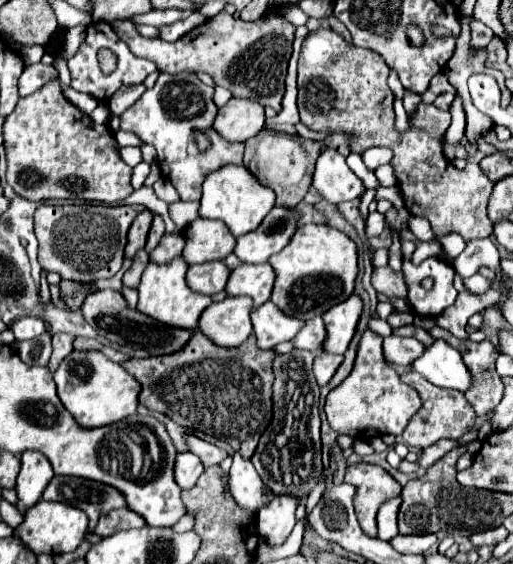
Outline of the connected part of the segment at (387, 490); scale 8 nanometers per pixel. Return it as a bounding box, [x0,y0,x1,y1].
[345,463,401,537]

